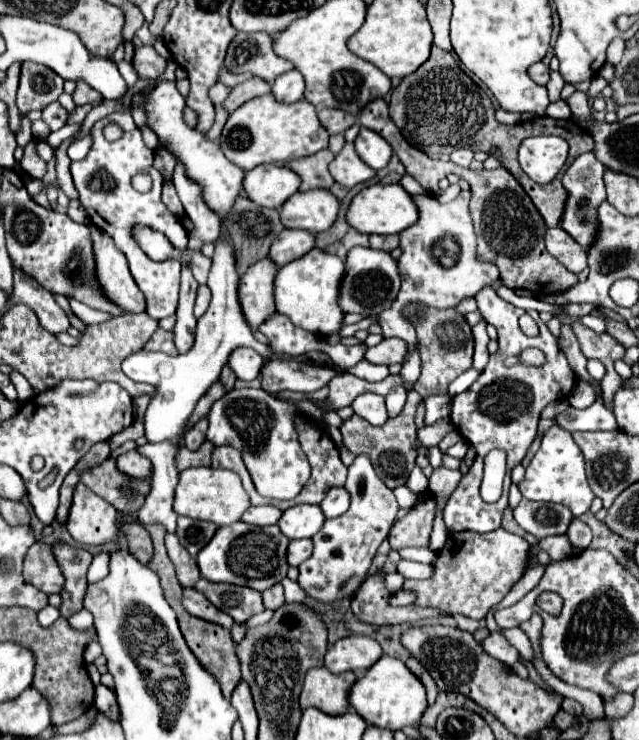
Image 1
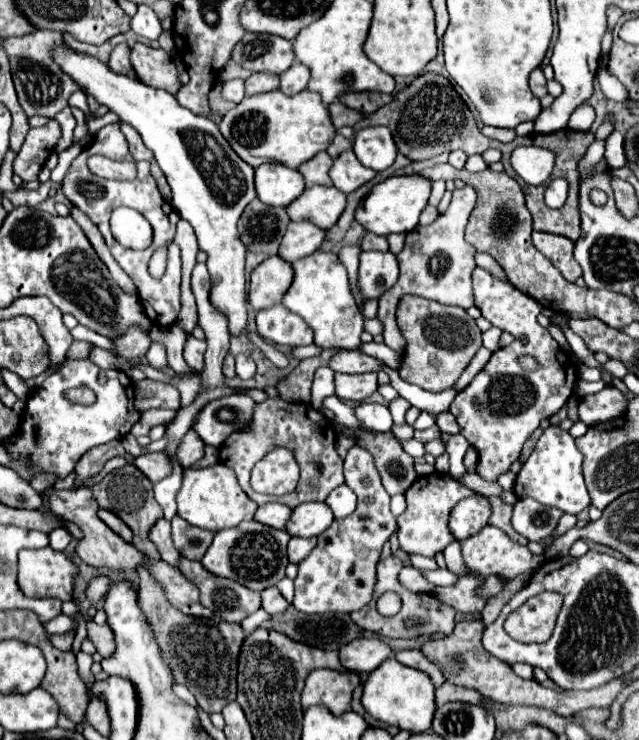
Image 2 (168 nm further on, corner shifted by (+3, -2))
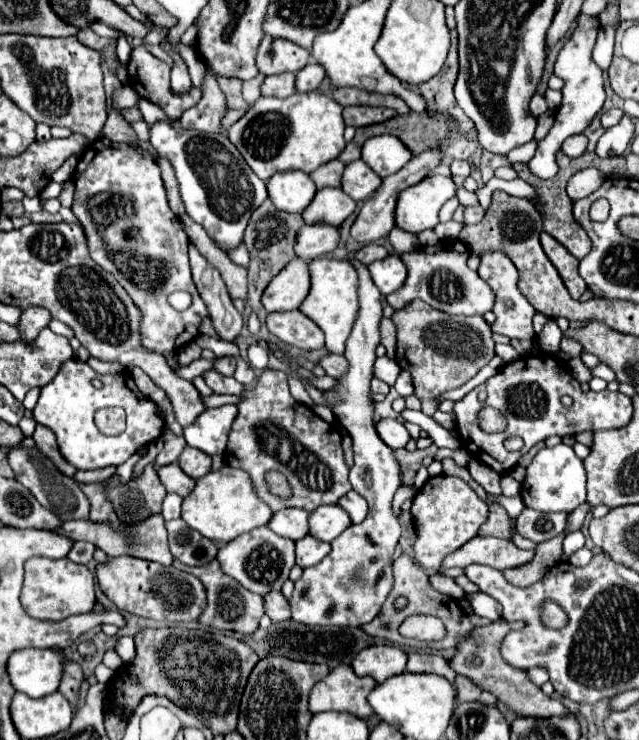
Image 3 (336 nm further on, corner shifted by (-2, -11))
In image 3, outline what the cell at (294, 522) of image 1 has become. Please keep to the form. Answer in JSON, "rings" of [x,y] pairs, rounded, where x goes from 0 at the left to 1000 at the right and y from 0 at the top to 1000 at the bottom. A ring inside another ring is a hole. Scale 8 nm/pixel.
{"rings":[[[527,681],[502,684],[484,695],[484,722],[505,732],[518,732],[549,708],[546,695]]]}

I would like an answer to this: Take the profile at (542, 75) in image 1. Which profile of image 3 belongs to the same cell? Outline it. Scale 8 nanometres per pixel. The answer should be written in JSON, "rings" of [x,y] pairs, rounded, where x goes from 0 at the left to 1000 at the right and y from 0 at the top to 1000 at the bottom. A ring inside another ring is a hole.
{"rings":[[[837,127],[828,138],[828,149],[834,157],[847,157],[853,149],[856,149],[856,138],[853,138],[853,130],[850,127]]]}

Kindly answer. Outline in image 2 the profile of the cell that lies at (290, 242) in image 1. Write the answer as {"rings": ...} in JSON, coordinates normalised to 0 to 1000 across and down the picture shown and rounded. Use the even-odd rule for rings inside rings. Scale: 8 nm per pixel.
{"rings":[[[482,299],[454,301],[451,312],[441,323],[435,345],[457,355],[457,353],[479,347],[479,345],[488,345],[495,336],[501,336],[507,320],[510,320],[510,312],[482,301]]]}

